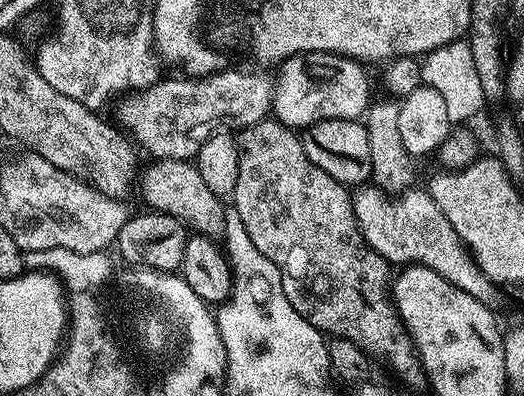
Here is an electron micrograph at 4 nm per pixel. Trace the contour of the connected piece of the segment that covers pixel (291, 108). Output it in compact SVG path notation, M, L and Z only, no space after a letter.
M303 52L301 56L291 56L279 65L280 77L274 80L272 95L272 112L288 128L303 130L319 120L360 120L368 111L368 76L364 73L365 65L337 52Z

